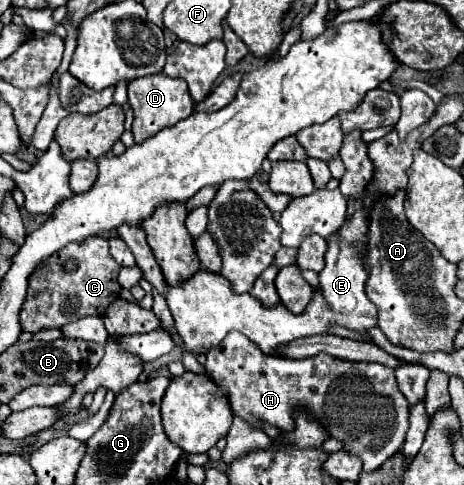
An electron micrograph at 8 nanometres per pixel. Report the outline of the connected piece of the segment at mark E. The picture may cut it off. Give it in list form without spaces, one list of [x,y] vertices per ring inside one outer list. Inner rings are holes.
[[[361,210],[361,214],[355,214],[349,222],[345,222],[341,226],[341,232],[337,232],[331,240],[329,240],[329,250],[325,254],[325,270],[319,274],[319,290],[315,290],[313,300],[309,302],[309,306],[305,308],[305,312],[301,314],[293,314],[289,312],[283,304],[265,308],[255,296],[251,294],[237,294],[233,290],[233,286],[229,286],[229,280],[223,278],[221,274],[213,274],[207,270],[199,270],[197,276],[189,278],[189,282],[185,282],[185,286],[169,286],[167,292],[167,306],[175,318],[175,328],[181,334],[185,346],[195,352],[195,354],[205,354],[207,350],[211,350],[213,346],[221,344],[221,340],[231,332],[237,330],[241,334],[245,334],[251,342],[255,342],[265,354],[275,354],[275,350],[279,346],[287,346],[289,342],[297,340],[297,338],[305,338],[305,336],[315,336],[315,334],[331,334],[333,326],[341,326],[359,334],[367,334],[371,328],[377,326],[377,310],[373,306],[373,302],[369,302],[367,294],[365,294],[365,266],[361,266],[361,246],[365,246],[365,210]]]

